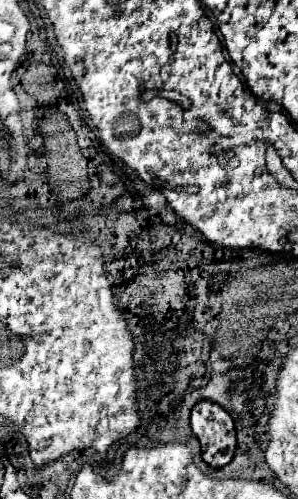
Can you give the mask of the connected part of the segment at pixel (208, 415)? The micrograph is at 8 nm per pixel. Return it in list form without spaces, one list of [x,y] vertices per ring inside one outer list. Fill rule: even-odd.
[[[201,400],[191,410],[191,428],[201,442],[203,460],[221,468],[231,462],[235,454],[235,430],[231,416],[215,402]]]

